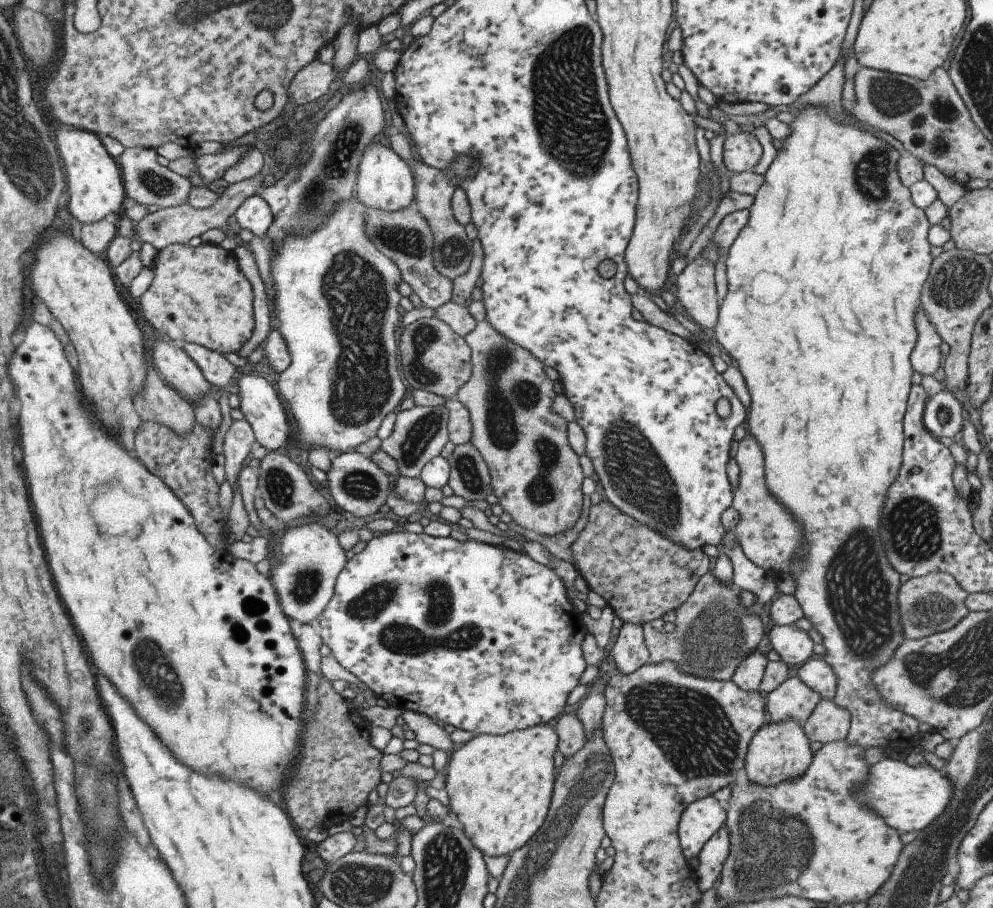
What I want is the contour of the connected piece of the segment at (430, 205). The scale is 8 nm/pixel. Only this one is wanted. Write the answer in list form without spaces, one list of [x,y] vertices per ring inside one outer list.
[[[389,129],[388,147],[409,167],[413,177],[414,200],[413,203],[419,214],[428,224],[432,236],[432,265],[434,269],[447,281],[466,273],[472,257],[472,240],[465,235],[464,228],[453,218],[450,205],[450,198],[455,190],[449,185],[447,179],[436,168],[427,166],[425,163],[415,161],[409,151],[410,144],[401,133]]]

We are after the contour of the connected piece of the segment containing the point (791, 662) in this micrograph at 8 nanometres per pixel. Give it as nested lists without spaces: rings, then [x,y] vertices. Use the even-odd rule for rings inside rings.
[[[774,625],[770,631],[769,644],[786,666],[802,665],[813,654],[813,642],[806,632],[795,629],[793,625]]]

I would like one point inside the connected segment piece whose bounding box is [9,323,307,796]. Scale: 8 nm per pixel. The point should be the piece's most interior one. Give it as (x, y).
(144, 590)

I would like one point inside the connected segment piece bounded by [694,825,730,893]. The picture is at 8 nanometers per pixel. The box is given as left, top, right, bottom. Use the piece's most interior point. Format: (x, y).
(712, 854)

